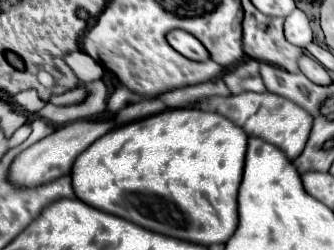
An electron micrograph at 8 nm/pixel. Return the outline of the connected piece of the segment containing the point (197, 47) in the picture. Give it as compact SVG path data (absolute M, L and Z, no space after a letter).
M175 29L167 35L167 41L175 51L185 55L187 59L193 59L193 61L207 61L209 59L209 53L205 51L203 43L197 37L193 37L191 33Z

